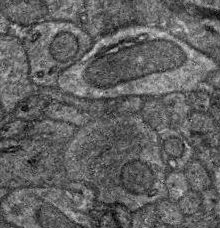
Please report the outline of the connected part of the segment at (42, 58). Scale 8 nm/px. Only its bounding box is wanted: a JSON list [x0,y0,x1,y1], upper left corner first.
[19,18,94,88]

